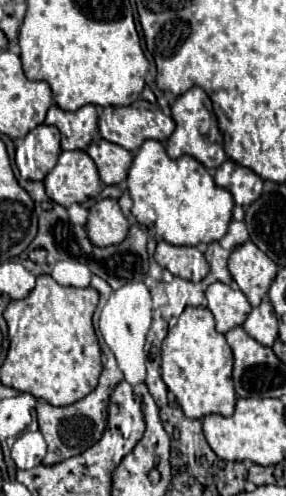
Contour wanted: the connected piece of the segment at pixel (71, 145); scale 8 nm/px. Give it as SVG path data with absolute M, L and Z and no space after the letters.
M87 104L75 112L65 112L59 106L51 106L45 124L59 128L63 150L87 150L93 134L97 132L97 110L93 104Z

